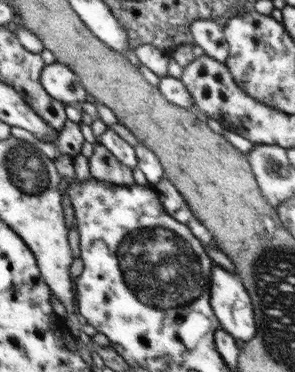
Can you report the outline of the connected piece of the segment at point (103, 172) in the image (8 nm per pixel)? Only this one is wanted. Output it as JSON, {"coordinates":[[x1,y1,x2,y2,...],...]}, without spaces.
{"coordinates":[[100,142,94,145,94,153,89,157,90,173,95,180,109,185,132,186,132,169,125,166,114,154,111,154]]}

